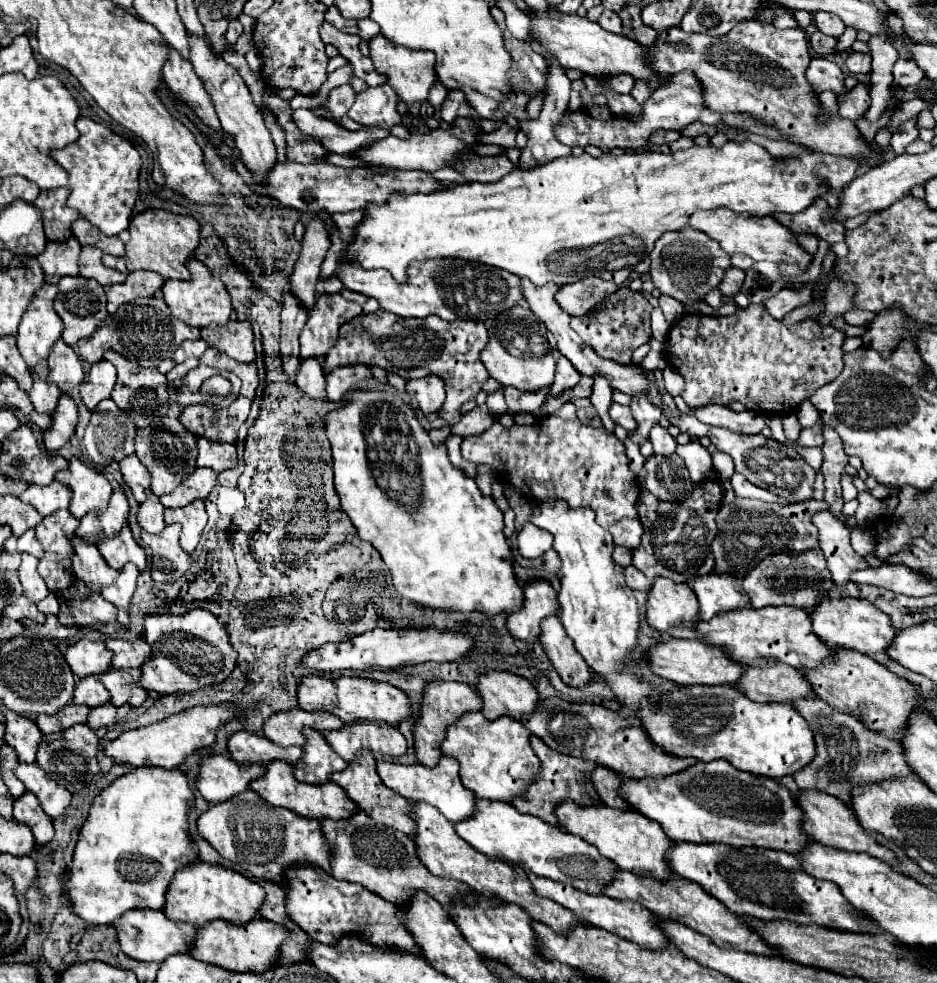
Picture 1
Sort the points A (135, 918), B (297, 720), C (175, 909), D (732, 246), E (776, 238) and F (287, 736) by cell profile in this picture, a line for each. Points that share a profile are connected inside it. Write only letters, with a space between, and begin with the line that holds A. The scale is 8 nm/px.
A
B F
C
D E

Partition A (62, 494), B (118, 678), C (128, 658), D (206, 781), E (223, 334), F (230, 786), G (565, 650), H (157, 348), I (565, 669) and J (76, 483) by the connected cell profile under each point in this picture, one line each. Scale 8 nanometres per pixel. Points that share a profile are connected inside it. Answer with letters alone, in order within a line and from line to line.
A
B
C
D F
E
G I
H
J

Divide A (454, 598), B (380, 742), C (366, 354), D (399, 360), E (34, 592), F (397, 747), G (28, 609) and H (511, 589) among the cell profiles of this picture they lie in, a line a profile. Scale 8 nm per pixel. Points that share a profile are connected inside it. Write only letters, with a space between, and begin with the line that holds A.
A H
B F
C D
E
G

